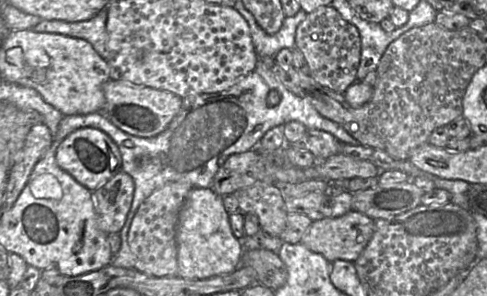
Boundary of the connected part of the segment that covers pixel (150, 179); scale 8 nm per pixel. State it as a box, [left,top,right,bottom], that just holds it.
[51,71,361,269]

